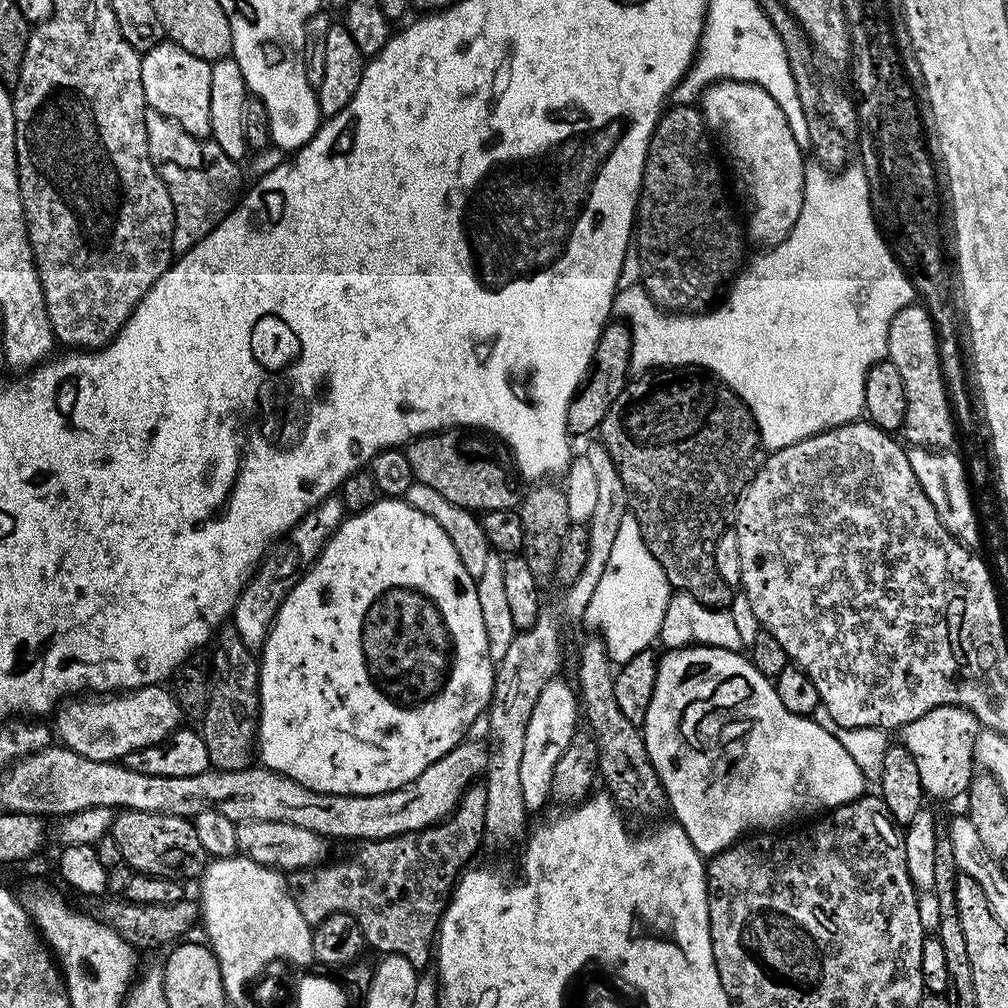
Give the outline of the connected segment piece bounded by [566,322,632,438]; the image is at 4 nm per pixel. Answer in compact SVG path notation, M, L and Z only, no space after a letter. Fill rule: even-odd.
M609 322L605 324L602 334L596 343L592 355L592 366L588 369L576 395L566 410L566 426L569 437L584 436L587 432L595 433L600 427L602 418L606 418L606 410L622 394L622 390L630 379L632 368L632 332L623 322ZM616 323L616 324L615 324Z

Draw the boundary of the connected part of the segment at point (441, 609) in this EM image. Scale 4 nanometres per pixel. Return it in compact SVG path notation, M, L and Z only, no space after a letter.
M402 498L377 499L376 503L371 504L366 510L349 515L342 521L340 529L328 539L326 546L320 551L318 559L297 579L296 585L286 594L286 598L276 615L276 623L272 625L267 638L264 639L264 647L259 653L258 663L260 666L260 714L256 739L258 741L259 763L265 768L299 780L302 786L314 788L316 792L333 792L334 794L346 794L347 796L373 796L383 792L393 792L402 786L406 786L406 782L418 778L418 774L422 774L422 770L426 770L426 766L438 762L438 758L442 758L469 735L468 727L479 716L481 719L485 715L491 702L492 687L495 684L496 676L494 661L488 656L486 626L482 623L482 606L478 603L476 580L470 574L466 574L466 566L462 566L462 558L458 558L458 550L454 550L454 544L450 542L450 536L446 534L446 530L442 530L442 526L438 526L438 522L434 522L434 518L422 514L422 510L414 510L414 506L410 506Z

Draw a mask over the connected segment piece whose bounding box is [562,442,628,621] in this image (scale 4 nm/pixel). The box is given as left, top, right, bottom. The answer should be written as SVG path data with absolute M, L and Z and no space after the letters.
M593 442L586 452L584 459L590 464L591 473L594 474L595 486L597 489L597 499L594 504L594 511L587 522L588 540L587 554L584 556L583 569L570 585L565 587L564 600L562 602L563 614L572 619L579 621L587 610L588 602L594 594L594 590L604 573L604 568L608 564L610 551L620 526L622 516L628 513L627 492L622 486L621 476L609 456L607 447L599 442Z

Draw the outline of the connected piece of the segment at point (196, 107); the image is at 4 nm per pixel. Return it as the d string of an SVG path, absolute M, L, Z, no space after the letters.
M165 42L143 53L140 65L147 107L158 110L158 114L178 122L182 130L186 130L186 134L201 138L211 137L210 74L212 64L202 58L194 58L194 54L182 50L182 46Z

